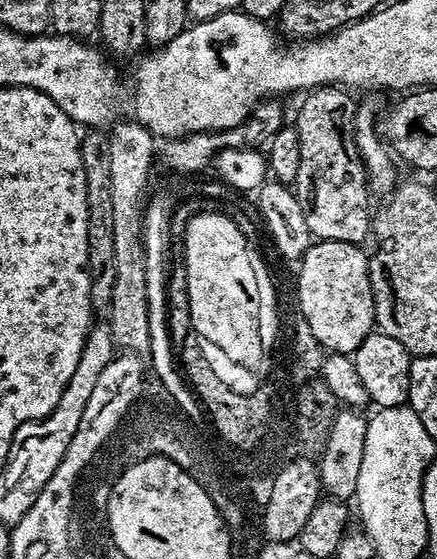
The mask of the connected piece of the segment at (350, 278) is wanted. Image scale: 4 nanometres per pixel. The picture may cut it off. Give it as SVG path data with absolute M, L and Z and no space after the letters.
M317 240L310 245L304 256L301 257L299 263L301 271L297 274L297 302L301 305L299 314L307 320L307 324L311 326L312 335L315 336L315 340L318 341L325 352L351 356L359 348L359 344L363 344L363 340L367 340L367 336L374 333L377 317L375 316L375 304L373 303L373 293L371 292L371 280L369 279L369 254L366 251L361 251L361 249L360 245L352 242L322 242Z

